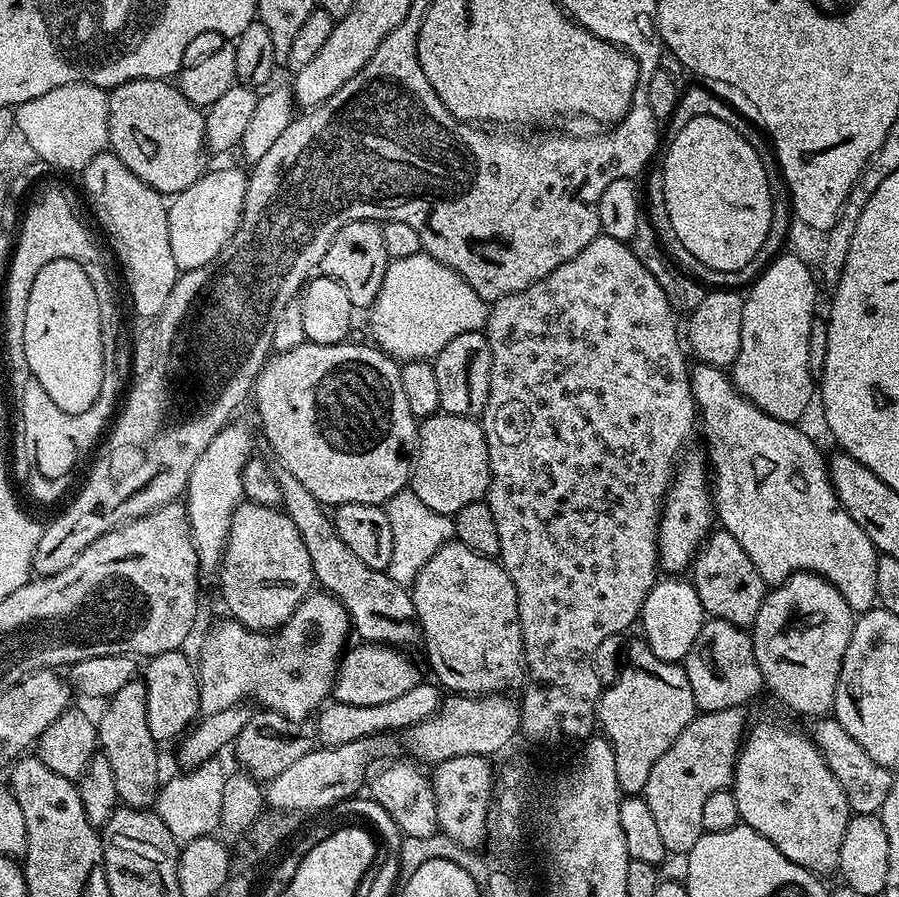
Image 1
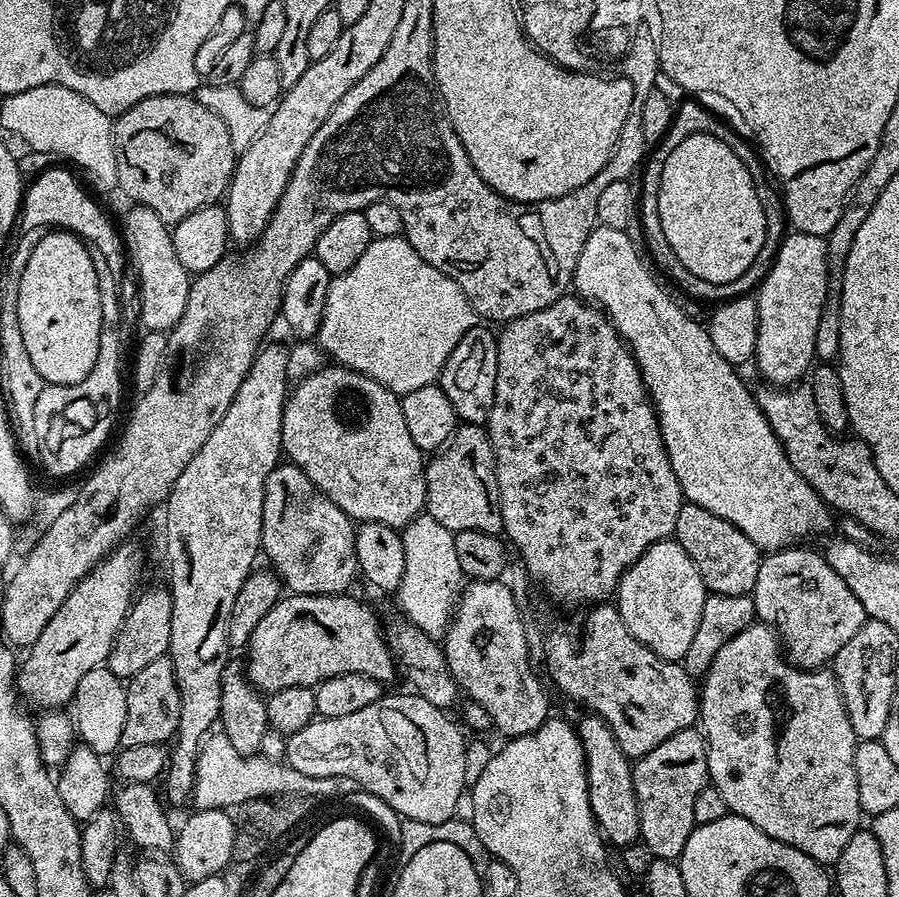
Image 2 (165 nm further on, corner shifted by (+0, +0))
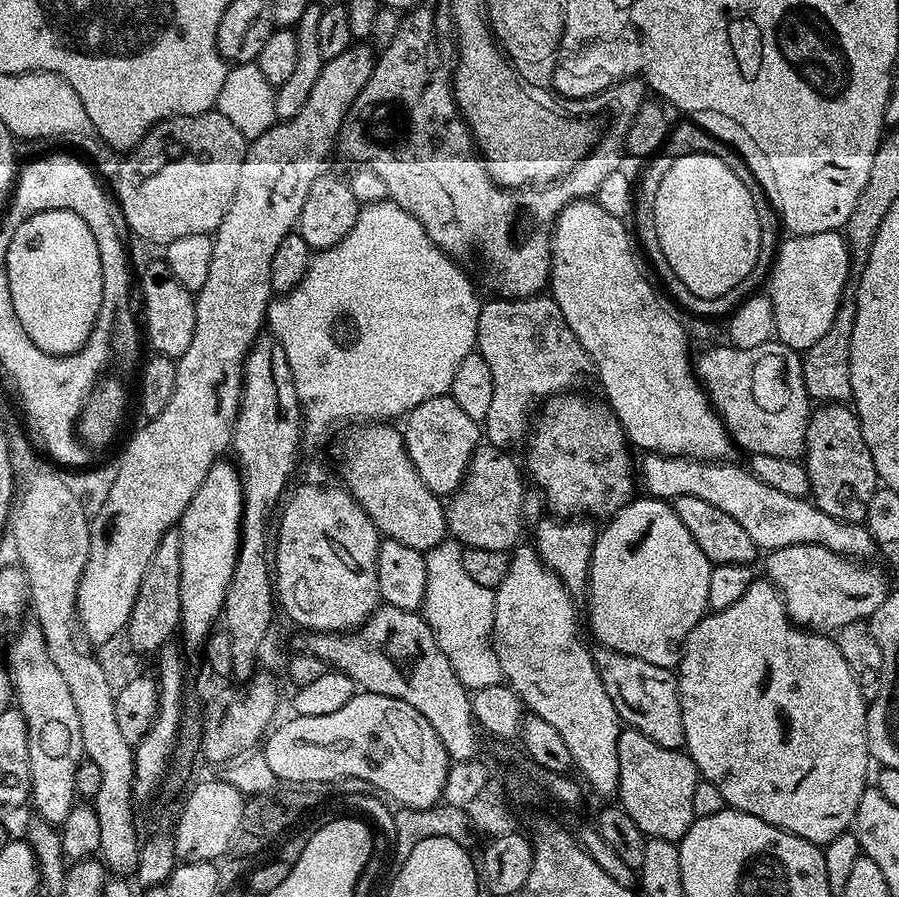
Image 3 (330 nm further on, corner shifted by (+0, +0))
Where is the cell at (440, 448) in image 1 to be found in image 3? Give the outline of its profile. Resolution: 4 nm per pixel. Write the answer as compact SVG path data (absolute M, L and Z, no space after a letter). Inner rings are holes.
M487 442L481 443L468 463L468 472L460 489L447 501L448 536L464 548L511 553L521 543L520 523L524 520L526 480L517 457L515 460L512 454Z

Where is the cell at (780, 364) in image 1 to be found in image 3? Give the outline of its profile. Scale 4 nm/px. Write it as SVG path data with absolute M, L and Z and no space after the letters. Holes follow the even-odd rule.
M839 231L805 236L789 235L787 239L777 247L770 273L775 339L791 348L806 350L814 346L814 342L818 342L826 330L830 330L830 322L834 322L834 314L838 314L844 289L849 287L848 241Z

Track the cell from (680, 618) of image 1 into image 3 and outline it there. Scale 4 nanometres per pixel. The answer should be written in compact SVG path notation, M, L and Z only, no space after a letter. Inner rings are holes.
M634 498L625 508L620 508L615 516L607 521L605 528L599 529L596 541L592 543L592 561L588 571L588 624L592 627L594 635L600 639L599 643L605 648L621 652L634 658L642 658L642 662L650 662L650 666L662 666L663 668L675 669L680 663L680 653L684 646L684 639L698 626L698 622L709 611L708 595L710 594L710 574L714 565L702 554L698 542L694 542L694 534L682 526L682 518L678 518L675 507L667 500L659 498Z

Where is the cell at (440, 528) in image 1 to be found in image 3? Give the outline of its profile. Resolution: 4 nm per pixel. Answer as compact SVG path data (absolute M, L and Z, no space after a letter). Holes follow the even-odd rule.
M445 538L426 553L426 594L422 615L438 646L442 646L442 654L450 658L458 682L477 692L482 686L494 686L502 680L498 654L492 649L496 594L491 588L478 586L478 582L466 574L466 566L462 566L463 553L462 545L451 538Z

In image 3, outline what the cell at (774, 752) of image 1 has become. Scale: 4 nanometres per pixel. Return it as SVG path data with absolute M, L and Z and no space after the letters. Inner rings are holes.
M753 578L746 594L742 594L742 598L734 602L734 606L726 606L726 610L717 612L709 611L698 622L698 626L690 630L680 653L676 685L680 691L684 748L688 757L696 763L697 773L703 779L709 780L721 792L727 807L737 808L746 814L754 814L754 818L762 818L762 822L770 822L770 826L778 826L798 838L806 838L810 843L821 846L829 844L831 840L838 838L838 834L847 832L853 827L858 802L870 780L866 697L850 666L846 666L846 658L842 658L842 650L838 650L835 639L831 635L813 632L792 623L784 600L771 580Z

